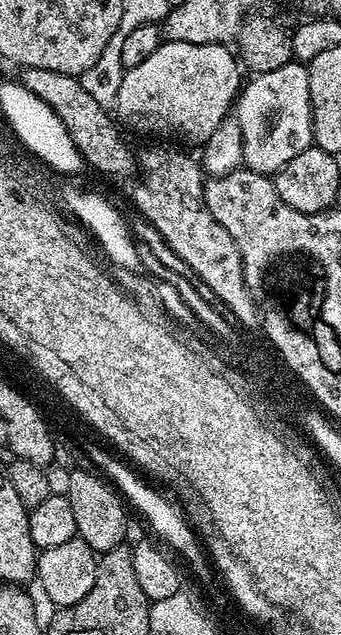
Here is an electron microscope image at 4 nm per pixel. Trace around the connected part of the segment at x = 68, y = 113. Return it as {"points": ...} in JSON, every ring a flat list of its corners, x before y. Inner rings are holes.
{"points":[[26,68,20,74,22,75,19,76,21,85,38,95,62,119,67,132,71,134,78,150,81,151,84,163,89,168,98,168,109,176,129,176,135,172,135,152,133,156,132,150,120,140,118,121,106,108,99,106,99,102,95,102,91,94,87,94,78,77,38,68]]}

